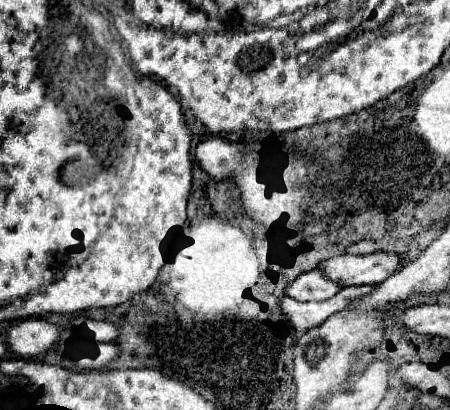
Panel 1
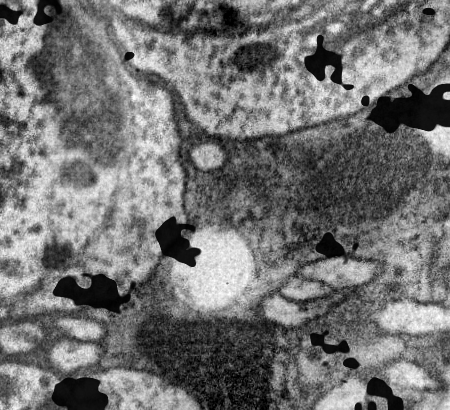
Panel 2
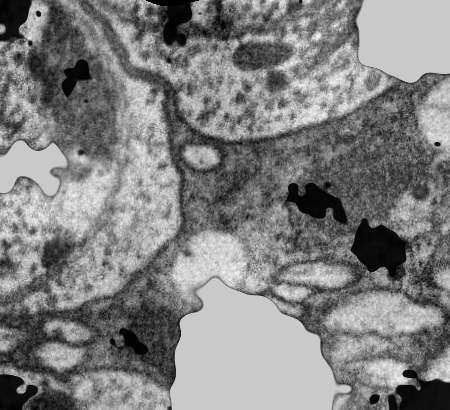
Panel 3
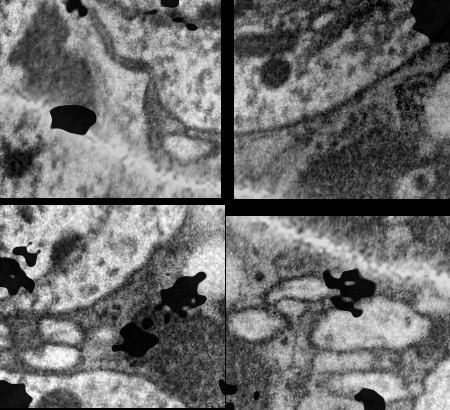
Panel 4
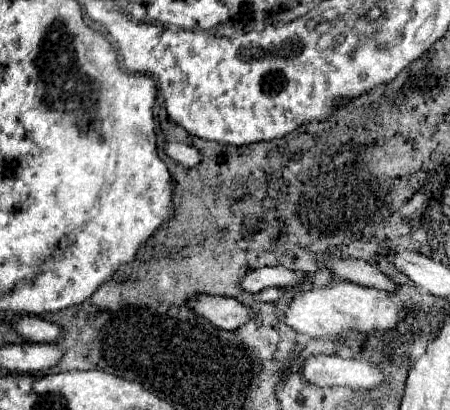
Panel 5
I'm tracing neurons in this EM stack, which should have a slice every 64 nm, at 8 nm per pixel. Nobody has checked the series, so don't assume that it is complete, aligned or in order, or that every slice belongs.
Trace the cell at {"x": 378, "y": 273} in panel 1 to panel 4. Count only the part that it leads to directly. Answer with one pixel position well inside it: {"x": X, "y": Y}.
{"x": 309, "y": 289}

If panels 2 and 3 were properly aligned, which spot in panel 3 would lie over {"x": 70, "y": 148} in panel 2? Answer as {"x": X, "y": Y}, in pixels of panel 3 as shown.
{"x": 70, "y": 148}

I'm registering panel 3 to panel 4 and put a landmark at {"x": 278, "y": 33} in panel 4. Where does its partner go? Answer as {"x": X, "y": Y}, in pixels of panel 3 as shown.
{"x": 278, "y": 43}

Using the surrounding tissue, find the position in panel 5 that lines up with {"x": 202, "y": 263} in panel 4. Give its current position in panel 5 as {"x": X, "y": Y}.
{"x": 194, "y": 262}

